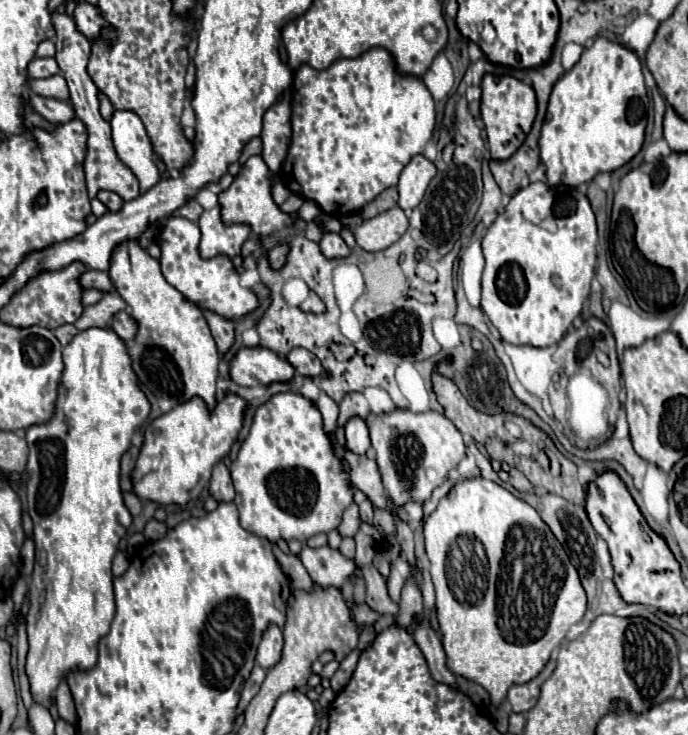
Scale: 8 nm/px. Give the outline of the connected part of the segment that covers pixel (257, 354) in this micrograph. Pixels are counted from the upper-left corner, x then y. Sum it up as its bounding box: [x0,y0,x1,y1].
[230,346,292,386]

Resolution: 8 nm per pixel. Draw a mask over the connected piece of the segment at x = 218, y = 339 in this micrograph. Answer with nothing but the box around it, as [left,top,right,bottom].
[202,310,234,352]

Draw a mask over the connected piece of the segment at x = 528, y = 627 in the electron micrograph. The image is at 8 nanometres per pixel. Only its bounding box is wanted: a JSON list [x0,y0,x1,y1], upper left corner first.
[424,478,586,708]

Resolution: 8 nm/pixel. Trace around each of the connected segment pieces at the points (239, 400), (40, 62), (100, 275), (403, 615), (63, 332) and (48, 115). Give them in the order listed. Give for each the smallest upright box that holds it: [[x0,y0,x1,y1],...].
[[132,394,246,504],[28,58,60,78],[80,270,114,292],[396,586,422,626],[54,324,78,344],[28,96,76,124]]

